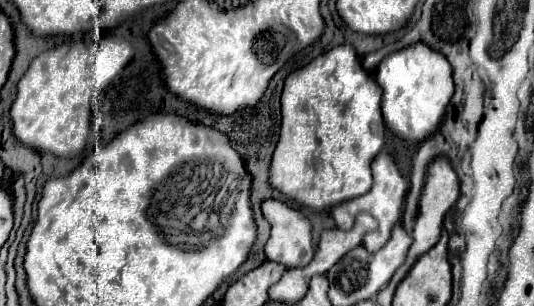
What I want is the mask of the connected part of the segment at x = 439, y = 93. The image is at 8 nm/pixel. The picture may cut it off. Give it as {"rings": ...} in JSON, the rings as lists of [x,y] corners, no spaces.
{"rings":[[[419,42],[389,54],[377,68],[377,84],[383,90],[381,112],[385,126],[399,138],[413,142],[429,138],[439,128],[455,90],[447,58]]]}

